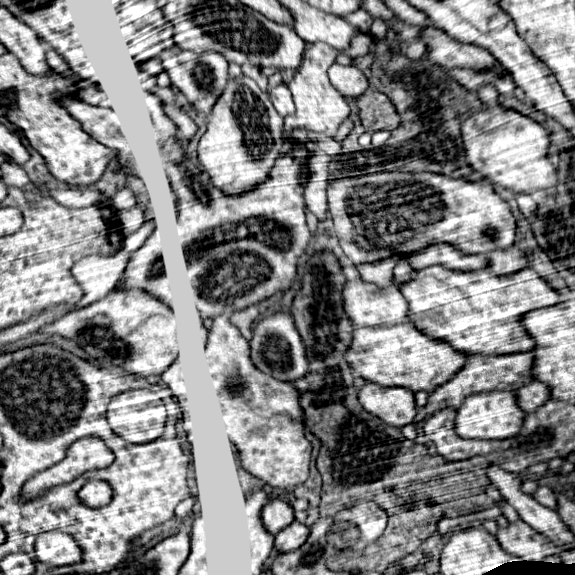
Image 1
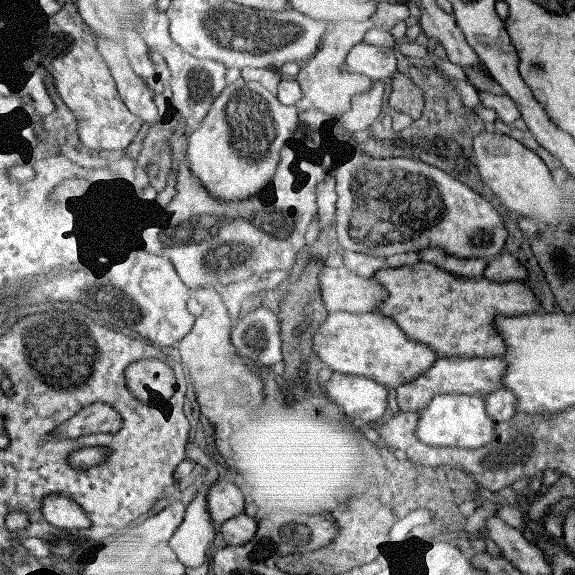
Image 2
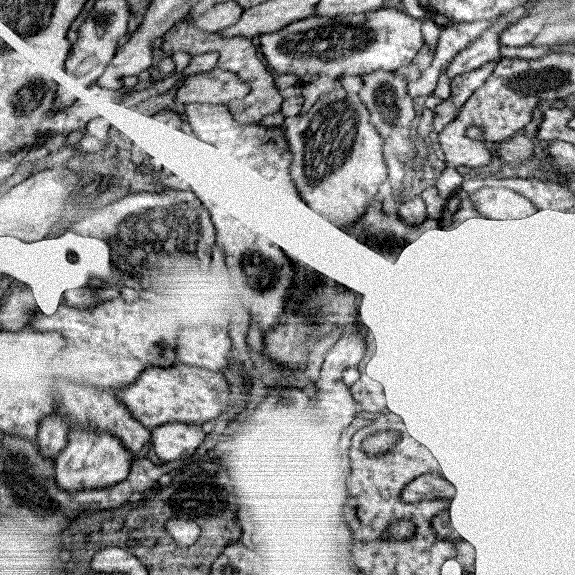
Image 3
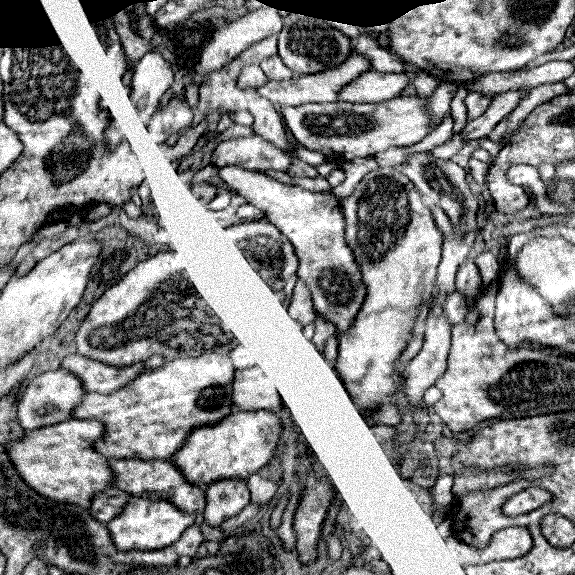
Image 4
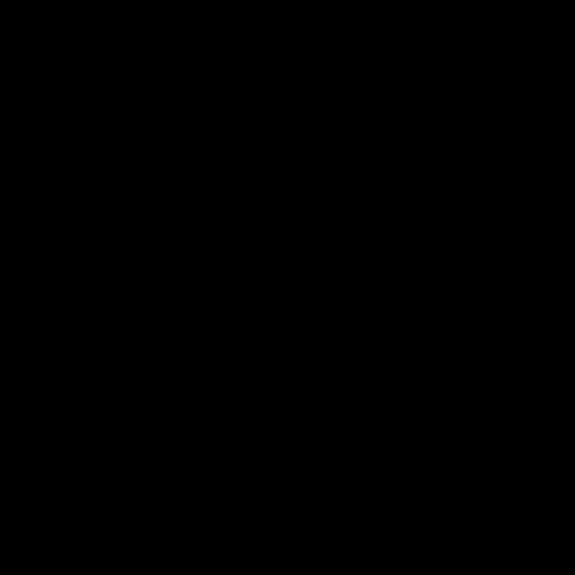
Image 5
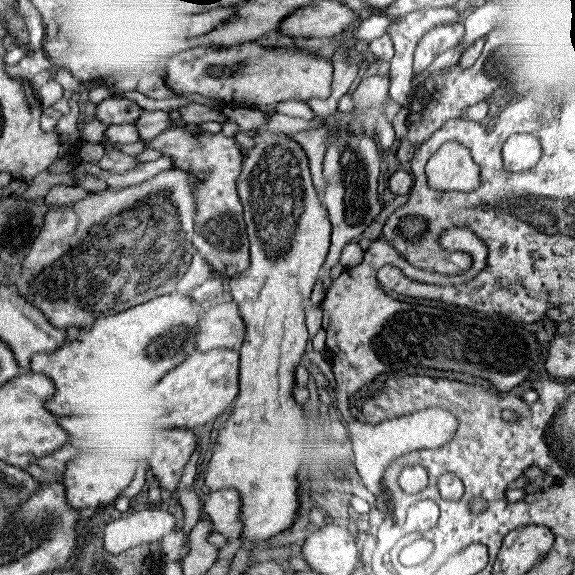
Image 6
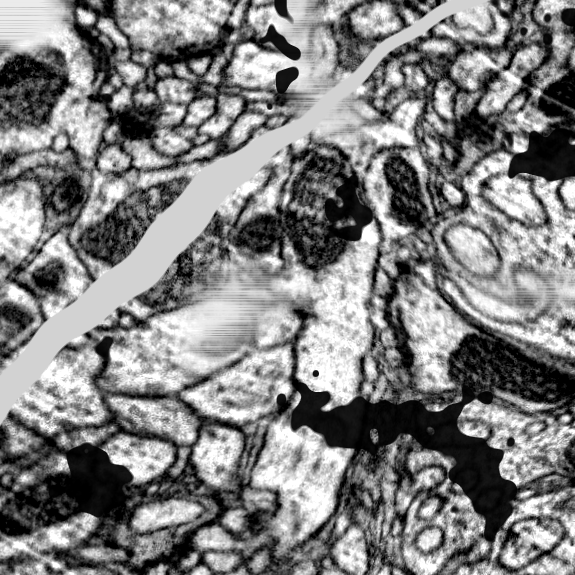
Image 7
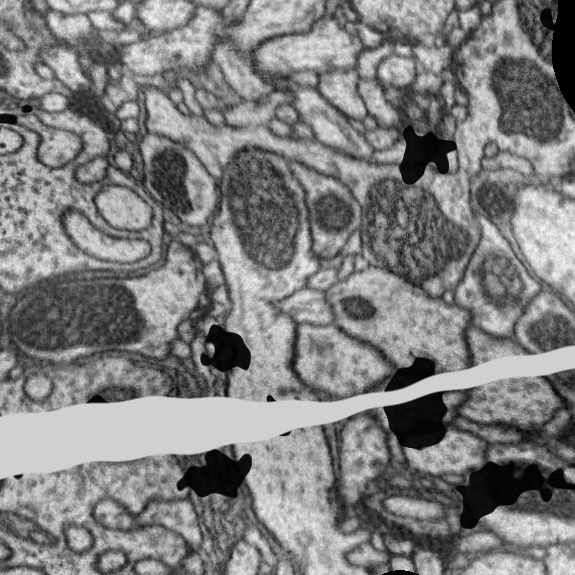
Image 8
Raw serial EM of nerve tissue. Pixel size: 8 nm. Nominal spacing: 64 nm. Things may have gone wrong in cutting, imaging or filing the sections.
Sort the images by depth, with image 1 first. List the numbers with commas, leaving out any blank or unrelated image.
1, 2, 3, 4, 6, 7, 8

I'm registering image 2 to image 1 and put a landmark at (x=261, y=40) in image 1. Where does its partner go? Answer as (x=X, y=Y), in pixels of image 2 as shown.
(x=270, y=38)

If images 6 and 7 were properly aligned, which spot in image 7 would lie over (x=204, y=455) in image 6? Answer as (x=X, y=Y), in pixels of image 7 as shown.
(x=251, y=450)

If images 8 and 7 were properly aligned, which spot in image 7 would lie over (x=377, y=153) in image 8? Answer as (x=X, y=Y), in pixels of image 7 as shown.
(x=186, y=161)

